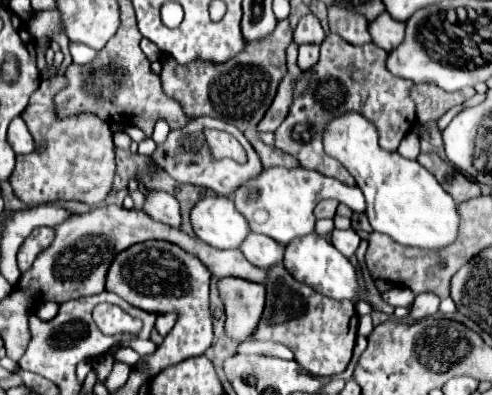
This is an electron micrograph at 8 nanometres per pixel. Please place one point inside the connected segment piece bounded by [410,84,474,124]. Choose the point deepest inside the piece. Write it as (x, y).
(431, 103)

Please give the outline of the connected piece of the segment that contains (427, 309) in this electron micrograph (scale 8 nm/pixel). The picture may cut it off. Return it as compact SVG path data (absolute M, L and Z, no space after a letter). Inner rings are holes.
M424 292L424 294L420 294L420 296L414 300L410 314L412 314L414 320L420 320L420 318L424 318L424 316L436 314L436 312L438 312L438 306L440 306L440 298L438 298L436 294L432 294L432 292Z

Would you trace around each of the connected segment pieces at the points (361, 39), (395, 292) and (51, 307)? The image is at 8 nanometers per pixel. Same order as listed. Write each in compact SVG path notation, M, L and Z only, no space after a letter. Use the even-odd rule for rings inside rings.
M328 6L328 26L330 26L330 32L342 36L346 42L354 46L370 42L368 20L362 14L356 14L338 6Z
M390 288L388 292L382 292L380 294L382 300L390 306L410 306L412 300L414 300L414 294L408 290L408 288Z
M44 302L38 306L38 316L42 320L52 320L58 314L58 308L60 308L58 302Z

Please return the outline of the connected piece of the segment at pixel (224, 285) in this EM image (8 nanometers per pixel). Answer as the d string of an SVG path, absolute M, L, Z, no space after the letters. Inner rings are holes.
M220 278L218 292L226 308L226 332L234 340L248 340L264 308L264 284L244 278Z

